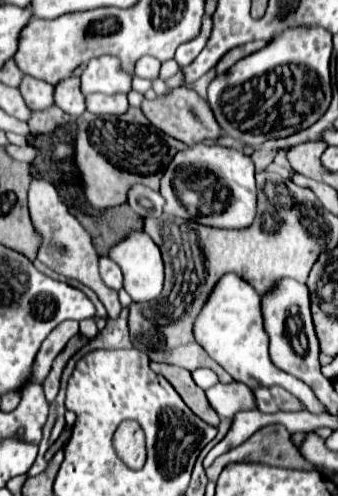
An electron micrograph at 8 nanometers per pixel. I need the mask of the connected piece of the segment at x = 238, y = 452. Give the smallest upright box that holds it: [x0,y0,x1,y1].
[206,424,306,480]

